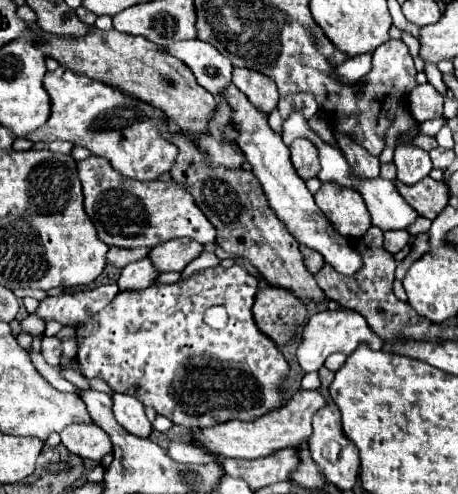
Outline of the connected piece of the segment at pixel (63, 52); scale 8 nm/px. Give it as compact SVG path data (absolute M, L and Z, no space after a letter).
M95 26L83 36L53 36L43 32L41 38L43 40L39 40L39 44L35 42L35 46L39 46L45 56L55 58L61 66L69 66L69 70L77 74L117 86L139 100L151 102L161 108L181 130L207 130L207 122L213 116L217 100L203 86L199 86L191 70L187 70L187 66L183 66L183 62L175 56L167 54L163 46L115 28L99 30Z

